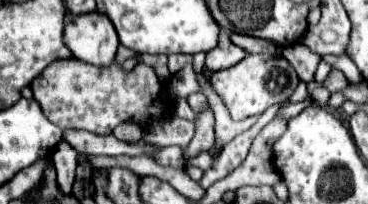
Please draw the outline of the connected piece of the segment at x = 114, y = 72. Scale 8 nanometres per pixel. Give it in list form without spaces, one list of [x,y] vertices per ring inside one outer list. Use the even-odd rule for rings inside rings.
[[[77,59],[57,61],[33,79],[31,91],[51,123],[63,129],[75,127],[97,135],[111,135],[111,131],[123,121],[135,121],[147,129],[171,113],[169,99],[161,97],[163,85],[159,79],[155,81],[155,71],[143,63],[137,63],[133,71],[125,73],[117,63],[111,67],[93,67]]]

